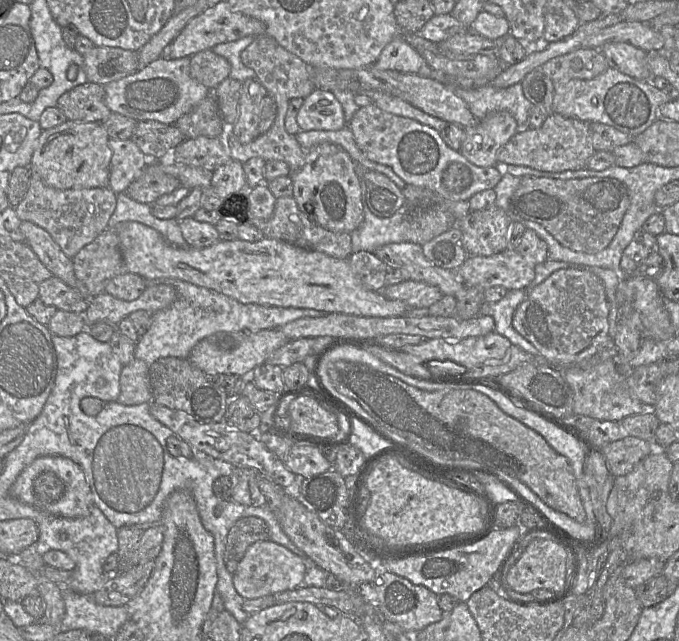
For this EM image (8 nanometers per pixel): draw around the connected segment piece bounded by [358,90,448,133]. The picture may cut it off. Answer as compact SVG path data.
M371 90L368 93L358 93L358 94L366 94L369 98L371 98L373 100L374 104L376 104L379 108L381 108L385 112L416 120L424 125L430 126L431 128L437 130L440 133L445 129L445 127L448 124L446 121L444 121L440 118L431 116L431 115L423 112L422 110L418 109L417 107L411 105L407 101L405 101L401 98L398 98L396 96L390 95L384 91Z

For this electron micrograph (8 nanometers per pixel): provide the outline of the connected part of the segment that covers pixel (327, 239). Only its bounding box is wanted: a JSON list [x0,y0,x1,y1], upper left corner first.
[258,196,353,259]

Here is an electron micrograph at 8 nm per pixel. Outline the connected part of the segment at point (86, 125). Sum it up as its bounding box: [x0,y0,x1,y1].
[29,122,111,190]

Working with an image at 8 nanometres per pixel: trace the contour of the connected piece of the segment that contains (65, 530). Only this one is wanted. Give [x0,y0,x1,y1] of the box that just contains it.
[29,506,118,594]

